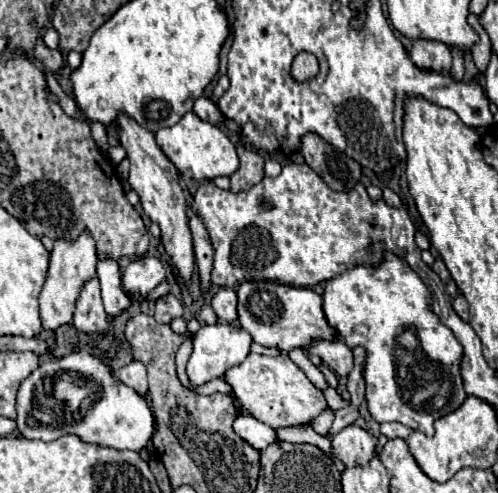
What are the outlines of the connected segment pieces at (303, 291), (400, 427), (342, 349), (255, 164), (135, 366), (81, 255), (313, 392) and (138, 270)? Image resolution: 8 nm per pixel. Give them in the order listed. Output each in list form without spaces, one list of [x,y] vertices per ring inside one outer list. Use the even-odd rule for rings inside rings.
[[[242,282],[238,288],[238,322],[248,330],[254,342],[278,350],[308,346],[312,336],[332,336],[336,332],[328,328],[322,312],[322,298],[310,288],[296,288],[274,282]]]
[[[388,422],[388,424],[382,424],[380,426],[380,434],[384,434],[388,440],[394,440],[394,438],[402,438],[406,440],[410,430],[404,428],[404,424],[398,424],[398,422]]]
[[[312,340],[310,352],[320,356],[322,362],[328,364],[340,376],[348,376],[354,368],[352,350],[340,340]]]
[[[244,144],[236,146],[238,158],[240,158],[240,168],[230,176],[230,190],[232,192],[242,192],[264,178],[264,156],[258,154],[256,150],[246,148]]]
[[[134,360],[132,364],[116,370],[116,376],[118,376],[124,384],[136,388],[136,392],[140,392],[142,396],[146,394],[148,382],[146,382],[146,366],[144,366],[142,362],[136,362],[136,360]]]
[[[82,230],[76,240],[54,240],[48,278],[40,292],[40,318],[44,328],[54,330],[62,324],[72,322],[74,302],[82,284],[96,276],[96,260],[96,242],[88,230]]]
[[[282,352],[278,356],[248,354],[248,358],[226,370],[224,380],[232,386],[236,400],[260,422],[272,428],[290,428],[310,424],[322,410],[328,408],[322,390],[318,390],[306,374]]]
[[[142,256],[128,264],[128,268],[122,274],[122,286],[128,294],[140,294],[146,296],[152,292],[158,284],[166,280],[168,268],[164,262],[156,256]]]

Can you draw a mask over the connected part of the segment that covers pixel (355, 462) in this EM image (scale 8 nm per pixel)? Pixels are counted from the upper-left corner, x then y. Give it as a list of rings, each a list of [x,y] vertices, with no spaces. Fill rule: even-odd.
[[[346,426],[340,434],[332,438],[334,454],[344,462],[344,466],[364,466],[376,456],[378,440],[370,432],[358,426]]]

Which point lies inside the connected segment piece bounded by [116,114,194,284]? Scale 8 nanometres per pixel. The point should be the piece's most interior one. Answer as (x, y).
(155, 178)

